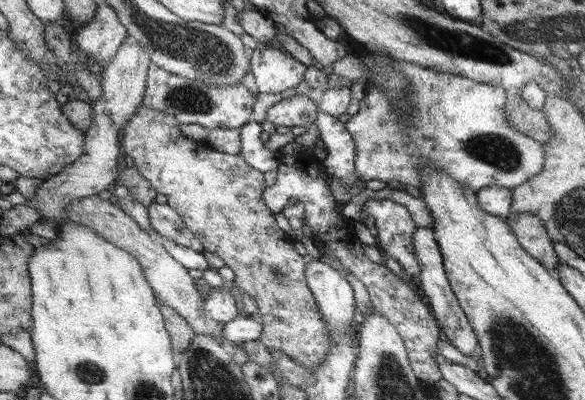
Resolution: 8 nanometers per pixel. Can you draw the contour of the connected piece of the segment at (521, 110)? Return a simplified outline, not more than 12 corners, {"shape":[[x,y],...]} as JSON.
{"shape":[[510,92],[506,107],[513,128],[546,144],[555,131],[544,109]]}

